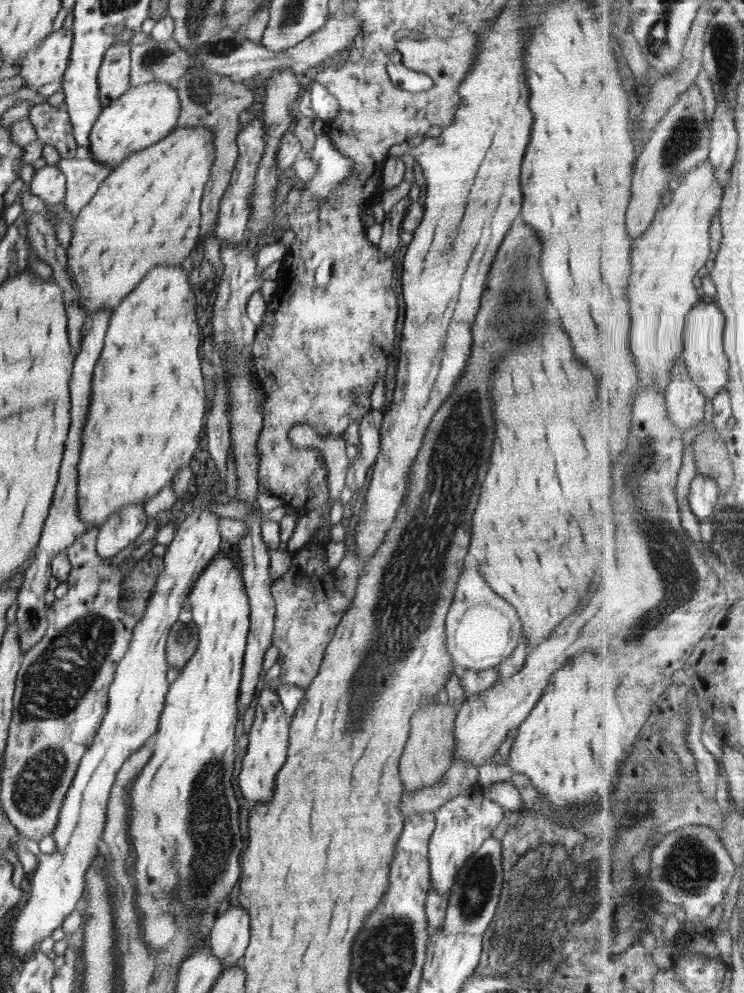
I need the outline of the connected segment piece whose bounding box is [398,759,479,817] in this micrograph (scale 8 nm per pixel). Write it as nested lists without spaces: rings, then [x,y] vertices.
[[[454,759],[442,779],[432,787],[414,793],[403,792],[398,810],[403,817],[420,813],[436,813],[445,803],[478,784],[479,769],[464,759]]]

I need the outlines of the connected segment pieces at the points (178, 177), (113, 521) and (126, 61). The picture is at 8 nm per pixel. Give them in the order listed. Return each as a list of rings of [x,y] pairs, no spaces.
[[[176,125],[166,138],[156,144],[132,153],[122,161],[98,187],[90,202],[80,210],[74,223],[70,247],[66,249],[69,271],[78,285],[78,300],[86,310],[85,333],[92,326],[91,316],[100,310],[116,310],[132,288],[156,264],[180,264],[198,242],[200,226],[200,200],[209,179],[215,148],[215,134],[208,127],[181,127]]]
[[[136,503],[125,506],[113,512],[99,526],[94,546],[103,559],[114,557],[144,532],[148,520],[144,513],[144,505]]]
[[[129,41],[112,45],[98,68],[98,100],[103,107],[116,101],[131,87],[131,46]]]

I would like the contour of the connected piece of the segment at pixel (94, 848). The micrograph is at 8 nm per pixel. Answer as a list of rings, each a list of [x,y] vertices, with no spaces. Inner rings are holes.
[[[210,484],[208,494],[204,495],[202,505],[195,505],[190,515],[185,515],[185,520],[176,529],[173,540],[167,546],[163,556],[164,568],[157,578],[157,584],[152,590],[150,598],[147,600],[146,612],[133,628],[132,640],[127,648],[124,658],[118,663],[114,680],[109,686],[108,707],[101,725],[95,734],[93,745],[82,757],[77,773],[73,779],[68,793],[66,793],[56,829],[51,834],[56,844],[54,854],[42,857],[37,862],[34,875],[30,882],[32,892],[26,896],[21,904],[21,911],[18,912],[11,926],[12,945],[8,947],[18,958],[26,960],[32,952],[38,948],[38,944],[47,936],[51,936],[54,930],[62,927],[67,916],[74,912],[78,900],[84,894],[85,874],[88,867],[92,866],[94,860],[100,856],[100,844],[102,844],[102,833],[106,828],[106,810],[108,810],[108,800],[112,785],[116,782],[116,773],[122,768],[127,756],[130,756],[146,740],[157,731],[159,718],[164,708],[166,693],[169,689],[169,682],[166,679],[166,672],[169,664],[165,657],[165,644],[169,637],[170,628],[178,622],[178,614],[184,606],[184,602],[189,598],[192,586],[202,571],[211,563],[213,558],[219,554],[221,534],[218,530],[217,515],[212,515],[210,509],[206,510],[207,504],[212,499],[213,488],[220,488],[219,484]]]

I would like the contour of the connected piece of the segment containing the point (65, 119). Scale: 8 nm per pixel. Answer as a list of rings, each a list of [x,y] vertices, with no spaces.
[[[47,102],[36,104],[29,110],[29,119],[39,140],[54,146],[62,159],[76,156],[77,142],[65,105],[54,108]]]

